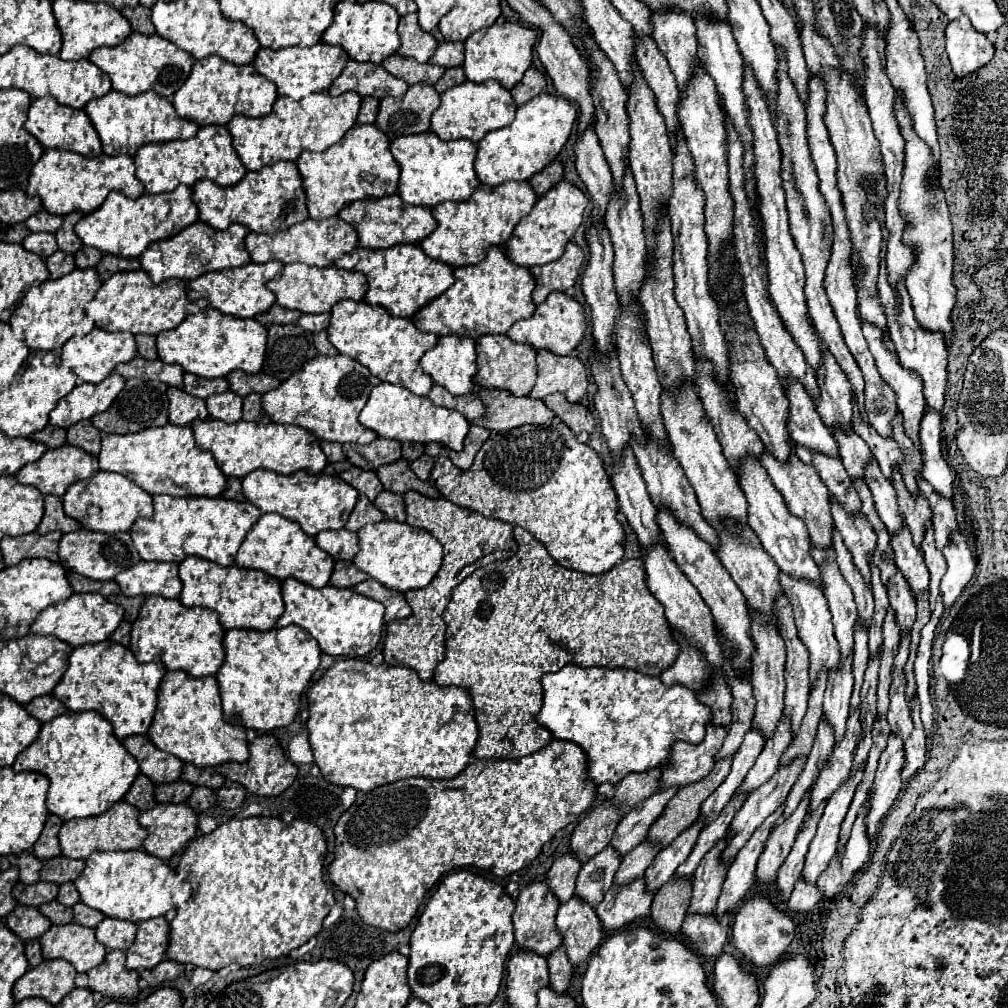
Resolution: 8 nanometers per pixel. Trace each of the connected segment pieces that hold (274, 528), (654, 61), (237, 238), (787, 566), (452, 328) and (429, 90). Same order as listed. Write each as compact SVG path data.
M261 514L261 518L255 522L247 538L243 540L235 556L235 564L241 568L263 570L277 580L295 578L313 588L323 588L331 578L335 560L327 552L319 550L315 538L307 536L297 524L289 522L287 518L281 518L279 514Z
M637 38L637 62L641 66L645 80L649 82L651 90L657 96L657 108L665 116L669 140L673 146L675 144L675 130L679 126L677 82L669 70L669 64L665 62L665 56L661 54L661 50L657 50L657 44L653 42L653 38Z
M197 220L189 228L181 230L177 236L149 244L147 250L139 256L139 262L141 262L141 268L149 274L149 278L155 284L167 280L167 278L181 278L181 280L189 282L189 280L199 278L205 272L249 264L251 258L243 246L247 232L249 230L241 224L233 224L227 230L215 230L215 228L207 226L205 222Z
M741 462L741 474L737 474L737 482L741 482L741 490L745 490L745 498L749 502L747 524L761 540L765 552L777 562L783 572L797 578L809 578L821 586L821 572L809 554L811 538L807 526L805 522L801 522L801 518L789 514L785 500L781 498L781 492L773 486L767 470L759 462Z
M491 246L479 264L463 266L453 272L455 284L413 314L411 320L421 332L433 332L437 336L459 334L469 338L505 334L517 320L529 318L535 312L535 304L531 300L531 292L535 288L533 276L527 268L511 262L499 246Z
M429 84L411 86L403 98L383 98L379 104L375 126L383 130L389 140L407 134L421 134L429 130L431 114L439 108L439 94Z

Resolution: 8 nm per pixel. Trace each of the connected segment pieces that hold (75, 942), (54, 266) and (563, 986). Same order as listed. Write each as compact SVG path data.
M79 924L51 926L39 942L45 960L63 958L71 962L77 972L87 972L99 966L107 954L107 948L97 942L95 930Z
M57 250L55 254L51 254L45 260L45 264L47 264L47 270L49 270L49 276L51 278L61 278L61 276L65 276L65 274L69 274L69 272L75 270L73 256L71 254L65 254L61 250Z
M559 946L559 950L553 950L547 956L547 962L549 962L549 974L551 974L551 988L557 994L563 994L567 990L571 974L573 974L573 966L565 954L565 948Z

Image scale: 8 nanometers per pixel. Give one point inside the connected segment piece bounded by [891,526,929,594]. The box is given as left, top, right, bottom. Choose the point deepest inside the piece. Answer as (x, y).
(908, 557)

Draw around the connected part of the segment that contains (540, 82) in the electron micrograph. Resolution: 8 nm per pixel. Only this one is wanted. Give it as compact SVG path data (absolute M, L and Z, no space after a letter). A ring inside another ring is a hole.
M531 66L525 72L525 76L521 78L521 82L511 90L511 94L513 94L513 100L517 102L517 106L521 106L521 104L529 102L531 98L535 98L537 94L541 94L545 90L545 86L547 86L545 76L537 68Z

